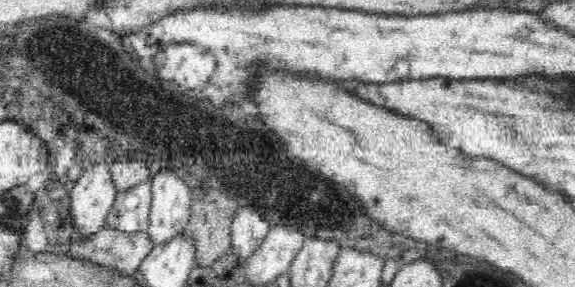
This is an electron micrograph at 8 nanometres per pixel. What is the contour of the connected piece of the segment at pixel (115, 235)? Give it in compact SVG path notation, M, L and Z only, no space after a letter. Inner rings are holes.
M103 228L96 233L91 234L87 242L78 241L73 238L72 241L61 247L62 252L73 259L91 258L95 264L101 264L102 267L110 269L112 266L119 267L123 271L136 271L145 261L145 258L153 251L156 246L155 239L151 237L149 229L127 232L119 229Z

